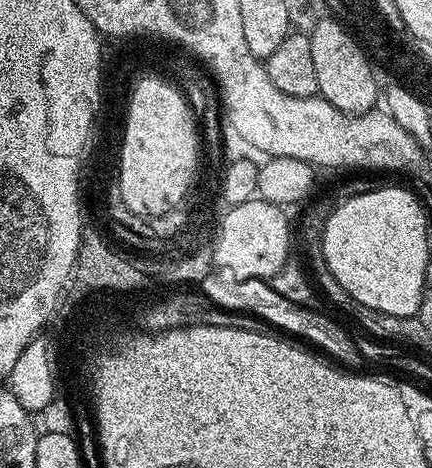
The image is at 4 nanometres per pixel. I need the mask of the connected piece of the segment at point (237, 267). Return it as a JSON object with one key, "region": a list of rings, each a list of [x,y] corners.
{"region":[[[260,200],[229,206],[226,211],[225,219],[220,219],[219,229],[215,234],[217,262],[222,266],[220,269],[235,278],[272,279],[291,258],[286,211],[282,207]]]}

